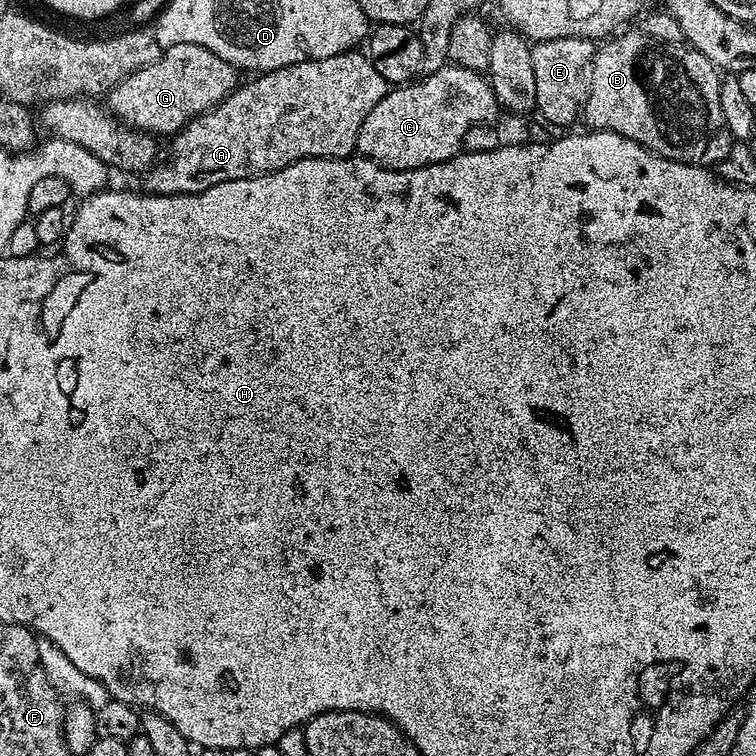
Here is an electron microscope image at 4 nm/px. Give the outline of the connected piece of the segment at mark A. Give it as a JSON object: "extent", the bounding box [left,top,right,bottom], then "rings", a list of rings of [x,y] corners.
{"extent":[146,50,390,196],"rings":[[[360,50],[343,52],[334,58],[298,62],[294,66],[286,66],[273,72],[257,75],[252,78],[249,84],[241,83],[237,86],[217,108],[211,108],[209,112],[203,112],[201,116],[196,116],[181,132],[171,137],[172,149],[168,152],[168,160],[161,159],[146,173],[146,179],[148,179],[147,191],[158,196],[182,196],[194,192],[205,192],[210,186],[221,184],[227,180],[249,180],[252,176],[264,176],[268,172],[281,172],[286,166],[290,166],[299,160],[313,160],[314,158],[342,160],[351,157],[356,152],[358,130],[362,127],[362,122],[366,122],[366,114],[370,114],[370,110],[374,110],[374,106],[378,106],[378,102],[382,102],[382,98],[389,91],[390,86],[382,78],[382,74],[378,74],[378,70],[374,70],[371,60]]]}

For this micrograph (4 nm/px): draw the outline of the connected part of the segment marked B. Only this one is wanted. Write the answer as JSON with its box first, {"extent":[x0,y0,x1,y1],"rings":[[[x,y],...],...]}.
{"extent":[582,30,724,164],"rings":[[[643,30],[628,31],[621,31],[615,38],[597,47],[596,59],[590,69],[590,87],[582,113],[583,123],[588,123],[587,127],[592,130],[622,134],[622,138],[630,138],[668,160],[700,164],[716,131],[724,128],[722,101],[718,99],[721,73],[701,52],[691,47],[680,44],[659,45]]]}

